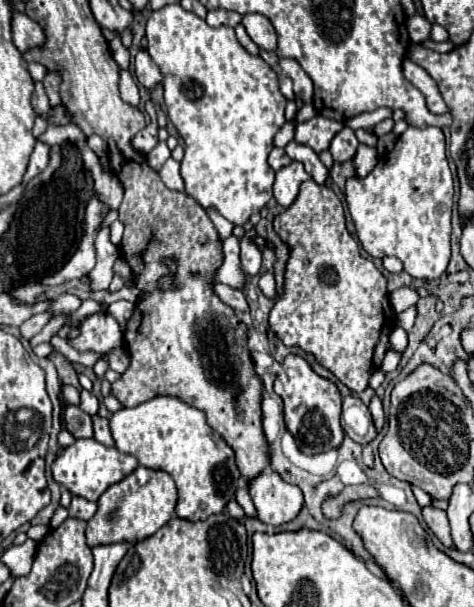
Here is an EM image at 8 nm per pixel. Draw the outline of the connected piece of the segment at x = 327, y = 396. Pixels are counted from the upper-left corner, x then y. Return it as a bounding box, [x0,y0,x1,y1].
[274,355,344,453]

